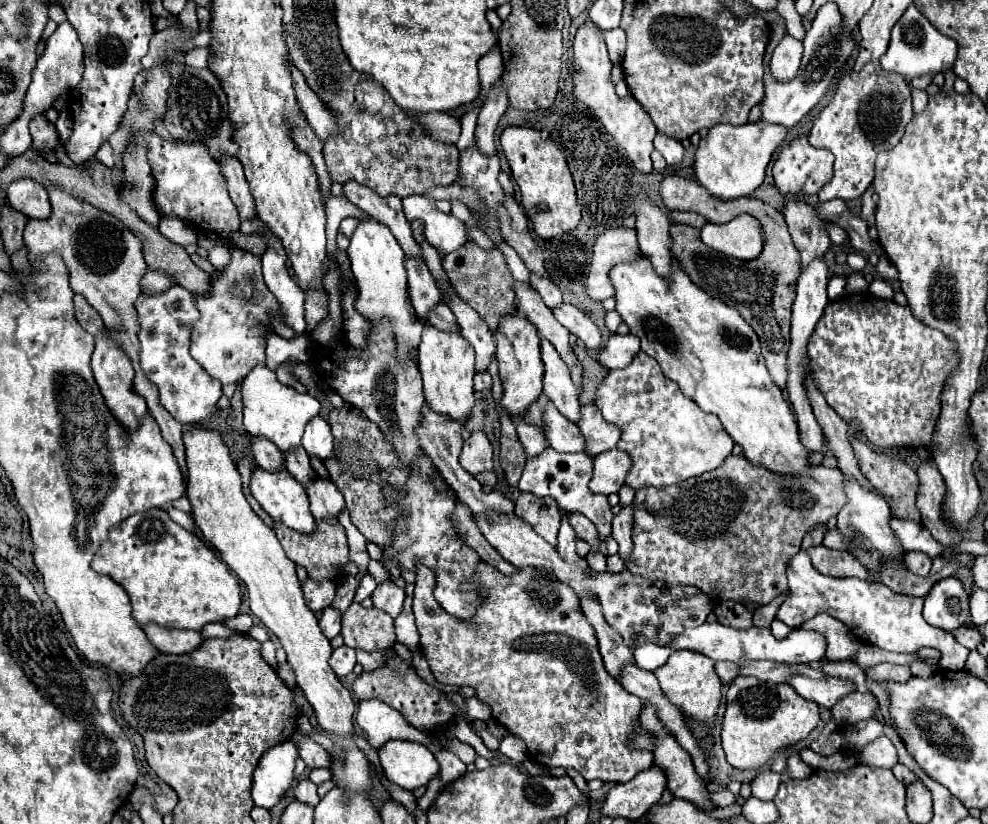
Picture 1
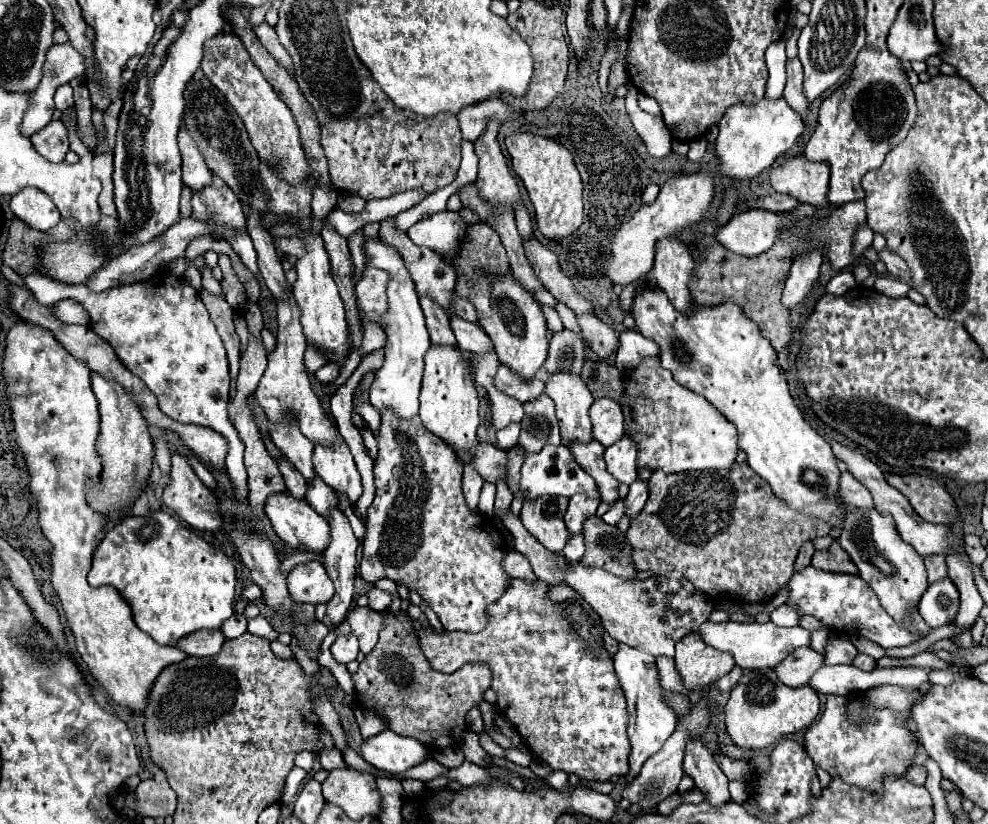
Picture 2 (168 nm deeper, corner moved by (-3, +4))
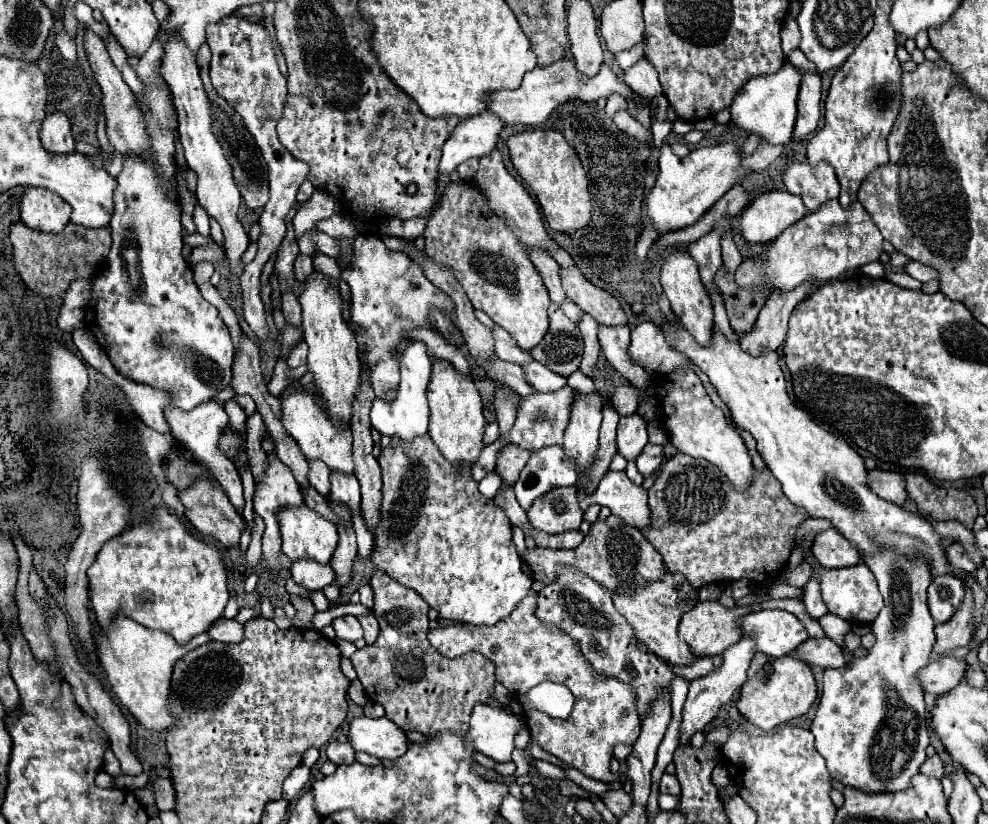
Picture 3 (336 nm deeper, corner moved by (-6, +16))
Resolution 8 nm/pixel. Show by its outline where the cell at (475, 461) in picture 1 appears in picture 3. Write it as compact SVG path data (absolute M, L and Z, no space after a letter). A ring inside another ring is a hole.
M508 444L506 448L500 450L498 458L496 458L496 472L500 474L500 478L504 480L504 484L514 484L522 472L522 468L526 466L526 462L530 460L530 452L522 450L514 444Z

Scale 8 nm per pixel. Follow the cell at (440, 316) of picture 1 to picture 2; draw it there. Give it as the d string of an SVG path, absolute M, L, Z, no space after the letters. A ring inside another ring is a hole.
M451 316L451 330L457 338L457 346L469 352L483 352L493 348L493 342L487 338L487 334L473 322L467 322L459 316Z

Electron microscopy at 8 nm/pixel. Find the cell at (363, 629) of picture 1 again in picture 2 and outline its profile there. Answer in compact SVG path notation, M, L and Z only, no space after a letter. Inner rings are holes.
M363 608L363 612L349 612L347 622L351 632L359 640L359 648L363 654L369 654L379 640L379 632L385 626L385 612L375 612L371 608Z

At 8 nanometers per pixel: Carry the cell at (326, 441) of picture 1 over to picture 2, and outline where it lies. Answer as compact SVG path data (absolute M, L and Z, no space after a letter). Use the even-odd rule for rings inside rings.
M339 436L339 446L335 448L319 448L315 444L313 450L313 464L315 472L323 478L325 484L329 484L337 494L347 494L349 502L355 504L363 492L361 488L361 476L353 462L353 456L349 452L349 446Z

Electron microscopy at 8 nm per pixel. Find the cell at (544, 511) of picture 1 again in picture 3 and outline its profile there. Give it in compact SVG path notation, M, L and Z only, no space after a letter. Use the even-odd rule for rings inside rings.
M576 486L554 488L544 496L536 498L528 510L530 524L548 534L560 534L578 530L582 524L582 510L578 506Z

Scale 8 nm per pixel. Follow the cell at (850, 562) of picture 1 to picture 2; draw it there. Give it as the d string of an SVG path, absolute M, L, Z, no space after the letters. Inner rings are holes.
M835 542L831 544L827 550L817 550L813 554L813 562L815 568L819 570L827 570L827 572L843 572L843 574L855 574L857 566L851 562L849 554Z

